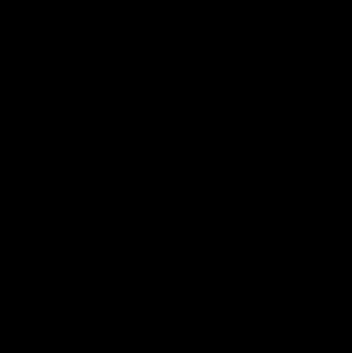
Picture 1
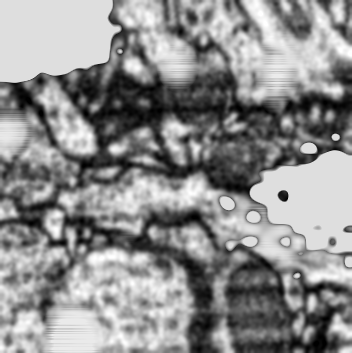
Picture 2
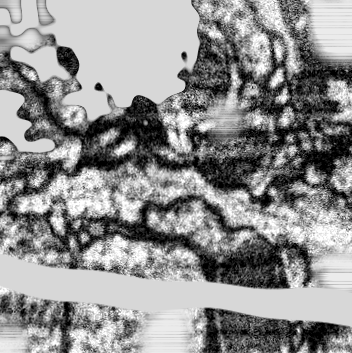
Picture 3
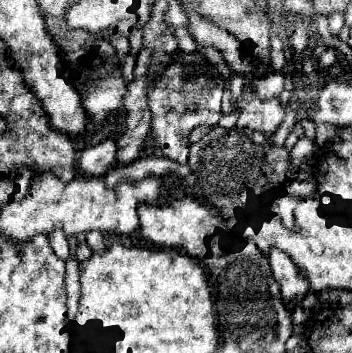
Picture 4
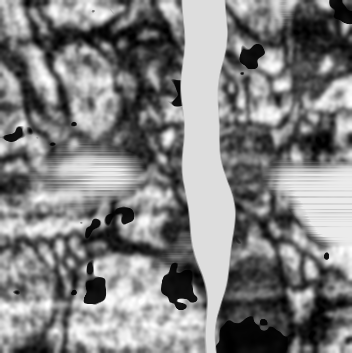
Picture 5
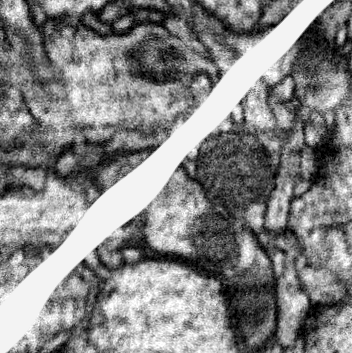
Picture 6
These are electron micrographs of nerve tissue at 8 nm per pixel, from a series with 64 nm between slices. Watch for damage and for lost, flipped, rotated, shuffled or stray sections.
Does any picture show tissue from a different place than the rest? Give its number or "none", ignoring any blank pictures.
none

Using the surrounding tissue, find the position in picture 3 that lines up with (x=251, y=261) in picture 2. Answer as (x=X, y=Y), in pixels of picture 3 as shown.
(x=253, y=246)

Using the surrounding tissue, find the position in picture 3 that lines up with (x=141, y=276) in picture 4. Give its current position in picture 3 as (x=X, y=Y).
(x=143, y=264)

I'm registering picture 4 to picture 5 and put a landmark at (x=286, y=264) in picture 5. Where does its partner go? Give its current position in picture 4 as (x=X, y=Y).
(x=273, y=265)

